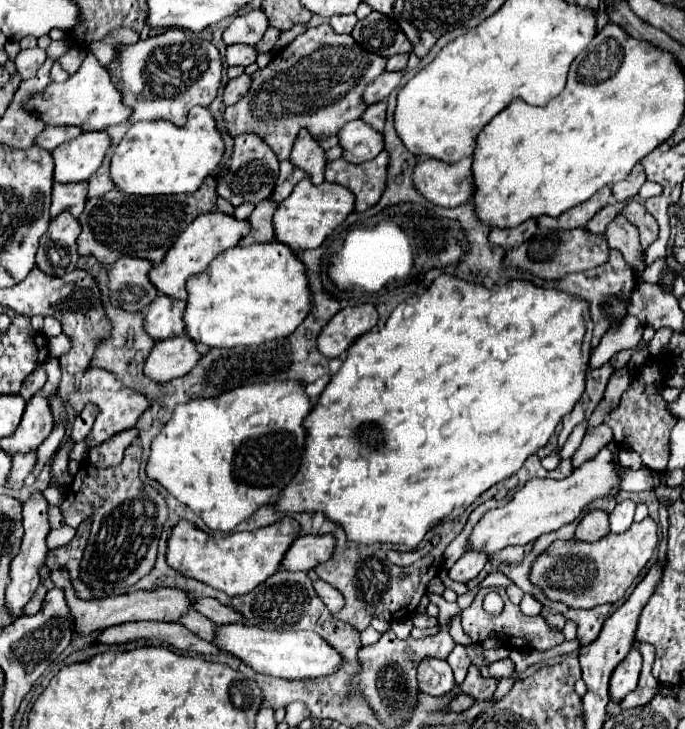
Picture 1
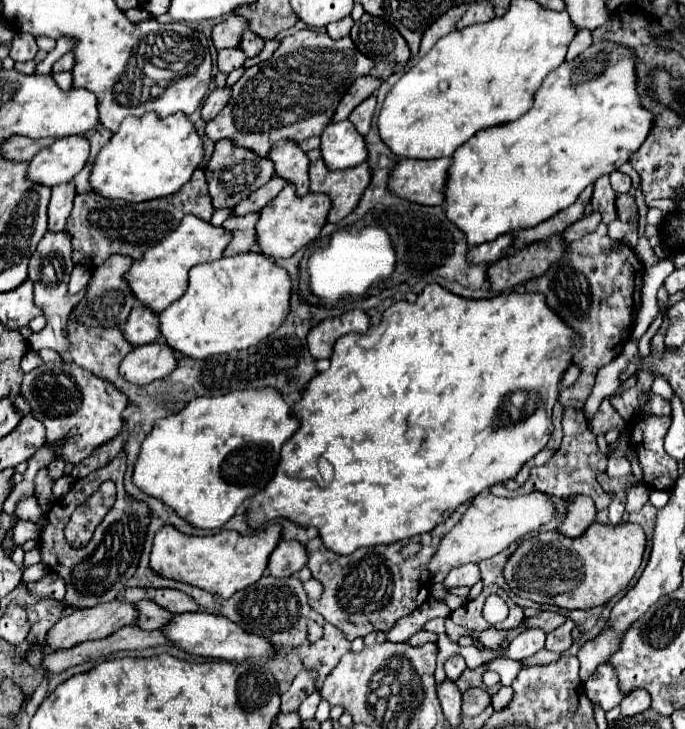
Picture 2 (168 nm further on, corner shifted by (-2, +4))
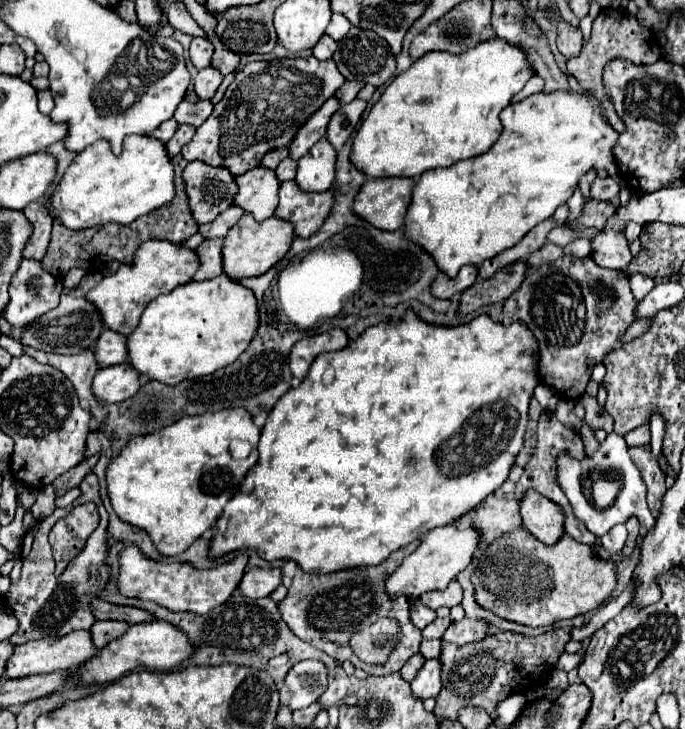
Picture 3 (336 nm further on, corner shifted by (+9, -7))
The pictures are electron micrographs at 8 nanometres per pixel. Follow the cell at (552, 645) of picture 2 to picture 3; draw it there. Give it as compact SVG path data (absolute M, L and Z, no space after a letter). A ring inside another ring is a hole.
M632 577L625 590L617 597L609 601L606 605L602 606L590 619L588 624L585 624L581 630L573 630L571 632L571 640L587 640L593 632L596 632L611 618L614 618L621 610L631 601L633 596L633 588L635 580Z

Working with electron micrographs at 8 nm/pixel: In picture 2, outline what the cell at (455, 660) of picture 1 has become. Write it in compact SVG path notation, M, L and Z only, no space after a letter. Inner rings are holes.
M452 655L450 659L446 659L446 663L444 663L444 669L446 669L446 677L448 679L458 679L460 677L460 673L464 671L464 667L466 667L466 663L464 663L464 657L462 655Z

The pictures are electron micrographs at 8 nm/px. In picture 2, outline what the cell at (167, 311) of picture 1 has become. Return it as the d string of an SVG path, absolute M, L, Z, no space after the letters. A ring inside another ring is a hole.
M134 305L132 313L128 315L128 321L122 327L124 339L132 343L134 347L154 343L160 337L160 325L158 325L158 315L148 311L146 307Z

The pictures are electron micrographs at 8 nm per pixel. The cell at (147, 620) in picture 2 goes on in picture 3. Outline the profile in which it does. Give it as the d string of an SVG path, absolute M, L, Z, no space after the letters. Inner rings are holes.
M105 620L105 622L95 622L91 628L91 636L97 648L105 648L105 644L121 638L127 630L131 628L131 624L127 622L119 622L119 620Z

